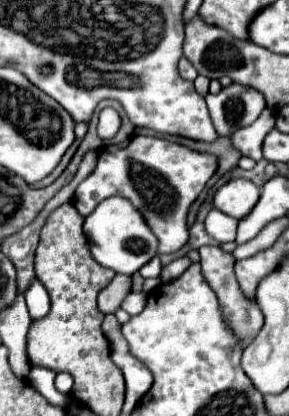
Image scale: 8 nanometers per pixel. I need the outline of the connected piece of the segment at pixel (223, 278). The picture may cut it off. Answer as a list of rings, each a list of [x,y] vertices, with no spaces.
[[[203,246],[203,248],[199,248],[199,254],[201,254],[203,276],[205,276],[205,280],[209,282],[209,286],[215,290],[215,294],[219,298],[223,318],[227,318],[227,324],[231,326],[231,330],[239,338],[241,348],[247,348],[253,342],[253,338],[259,334],[259,330],[263,328],[263,312],[261,312],[261,308],[257,306],[257,302],[249,300],[241,292],[241,288],[237,284],[237,278],[235,278],[235,270],[233,270],[235,258],[233,258],[231,252],[223,252],[219,246]]]

